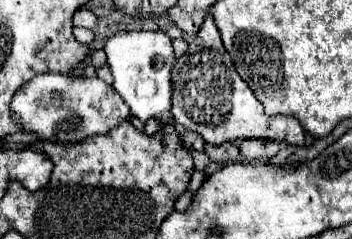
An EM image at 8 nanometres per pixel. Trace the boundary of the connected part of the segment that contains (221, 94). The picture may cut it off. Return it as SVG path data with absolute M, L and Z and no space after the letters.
M206 18L204 26L190 42L188 52L176 60L176 70L172 70L172 116L178 124L198 132L208 144L236 142L246 138L276 140L294 146L306 144L306 134L300 122L292 116L266 116L264 106L252 94L248 84L236 74L228 52L222 46L220 32L212 20Z

